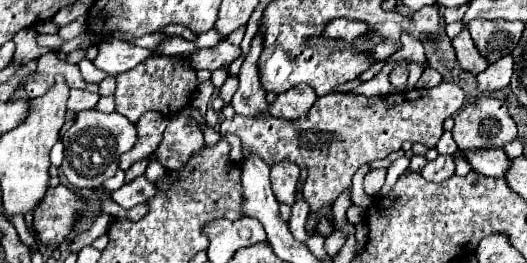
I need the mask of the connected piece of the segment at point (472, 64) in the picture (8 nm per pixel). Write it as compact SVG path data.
M466 25L462 27L460 35L456 35L456 37L452 39L452 47L456 49L458 63L460 63L466 71L478 75L478 73L482 73L482 71L488 67L486 59L484 59L484 57L476 51L476 47L472 45L472 39L470 39L470 33L468 33L468 27L466 27Z

